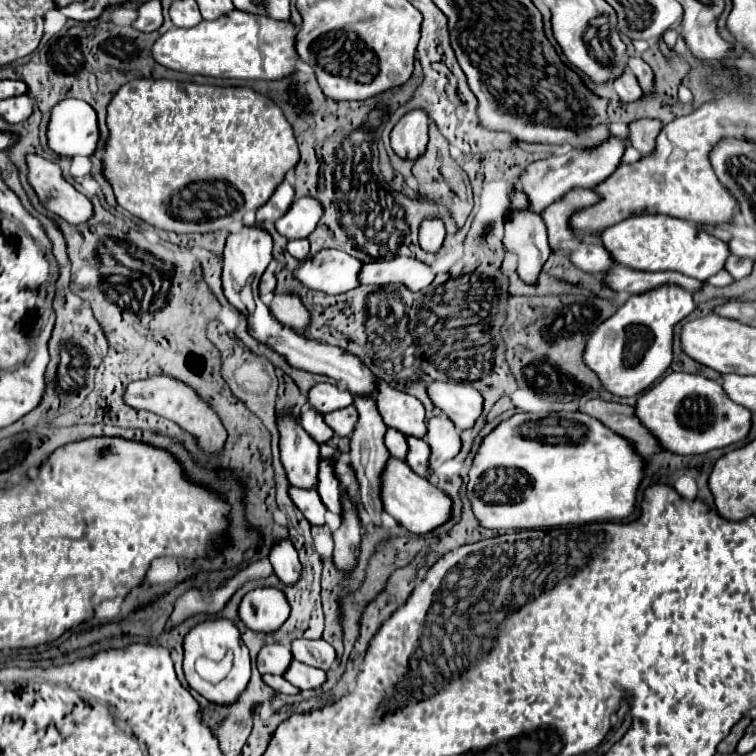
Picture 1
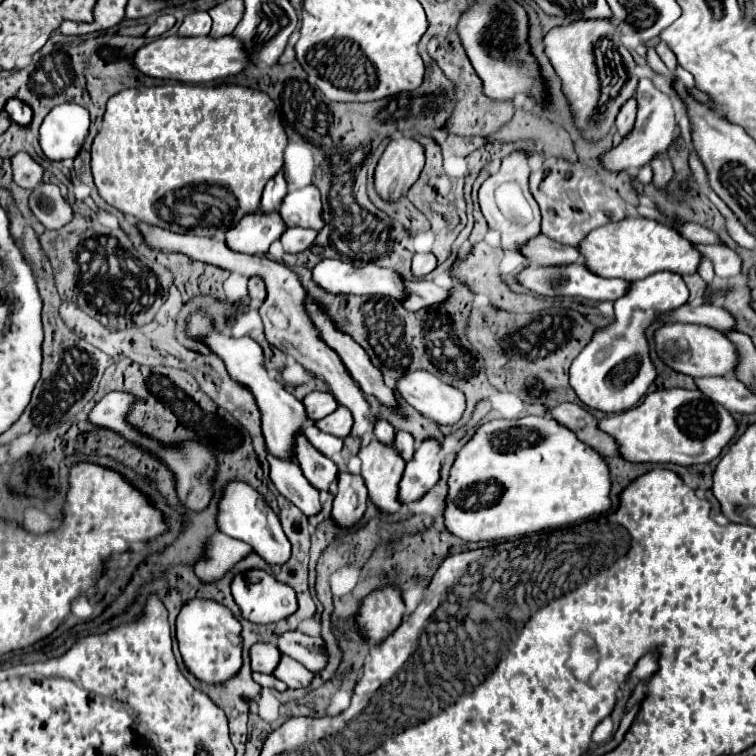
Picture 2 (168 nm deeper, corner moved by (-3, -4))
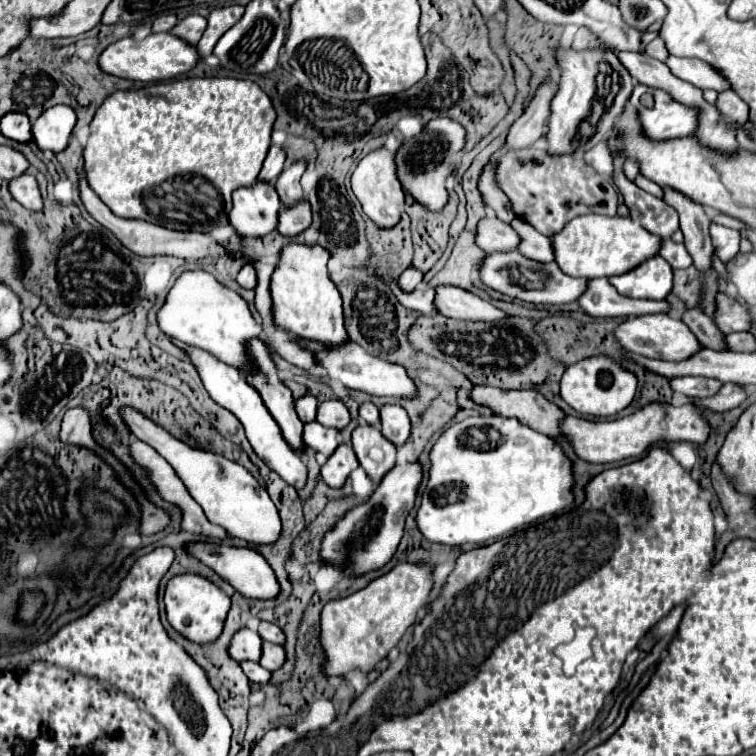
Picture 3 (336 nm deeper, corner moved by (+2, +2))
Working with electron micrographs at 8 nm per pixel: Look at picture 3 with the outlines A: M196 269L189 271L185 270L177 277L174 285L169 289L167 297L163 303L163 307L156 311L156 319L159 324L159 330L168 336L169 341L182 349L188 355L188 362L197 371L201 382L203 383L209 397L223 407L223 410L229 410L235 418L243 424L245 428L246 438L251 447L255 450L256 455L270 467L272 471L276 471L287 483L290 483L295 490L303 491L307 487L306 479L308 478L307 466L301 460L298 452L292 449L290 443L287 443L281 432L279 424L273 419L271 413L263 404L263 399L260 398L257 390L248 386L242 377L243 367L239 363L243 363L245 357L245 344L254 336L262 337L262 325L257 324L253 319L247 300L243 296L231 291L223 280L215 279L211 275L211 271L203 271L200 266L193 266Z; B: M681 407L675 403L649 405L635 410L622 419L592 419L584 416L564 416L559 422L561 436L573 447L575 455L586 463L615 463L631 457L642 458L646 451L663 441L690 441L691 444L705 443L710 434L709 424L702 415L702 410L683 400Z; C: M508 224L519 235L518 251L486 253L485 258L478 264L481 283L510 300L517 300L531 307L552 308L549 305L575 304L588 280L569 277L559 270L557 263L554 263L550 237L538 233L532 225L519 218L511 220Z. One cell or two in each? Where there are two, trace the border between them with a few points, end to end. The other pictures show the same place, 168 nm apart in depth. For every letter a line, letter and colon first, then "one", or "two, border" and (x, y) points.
A: two, border (168, 336), (173, 336), (182, 342), (208, 350), (224, 362), (235, 366), (241, 372)
B: one
C: two, border (517, 252), (539, 262), (553, 261)

